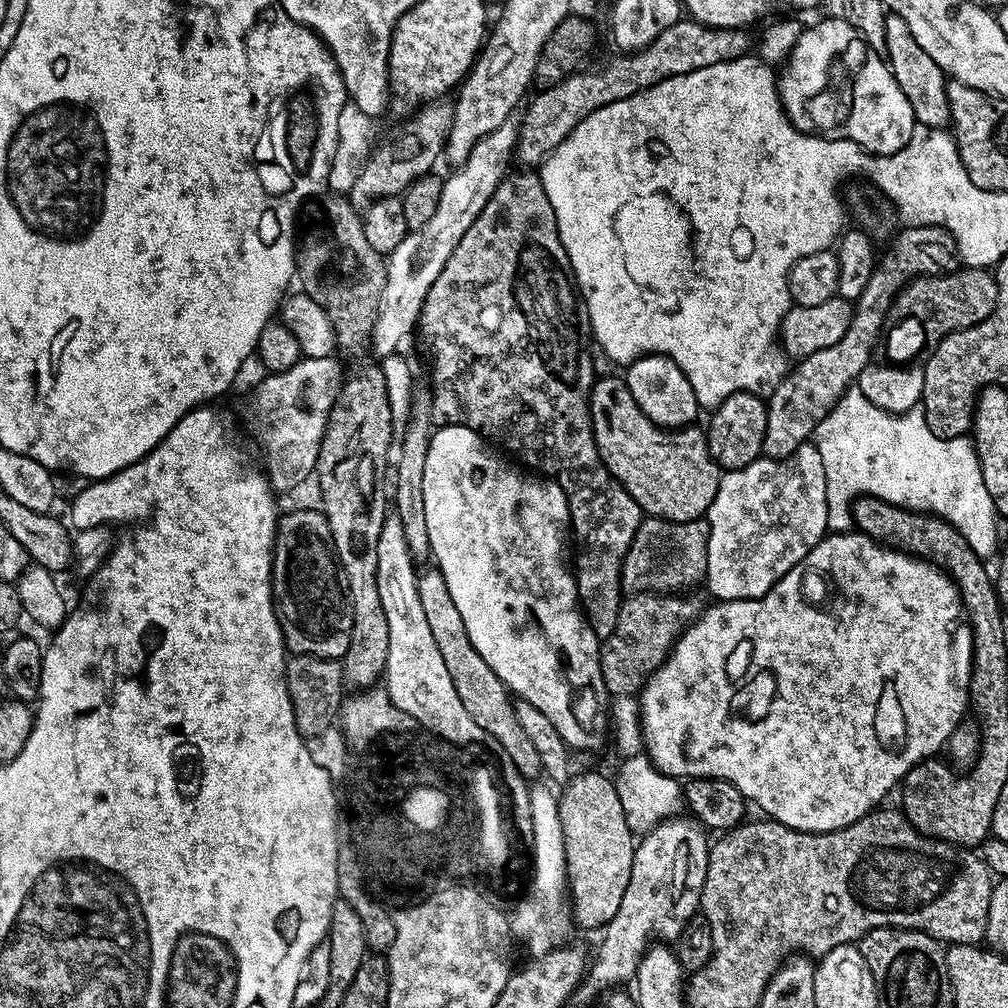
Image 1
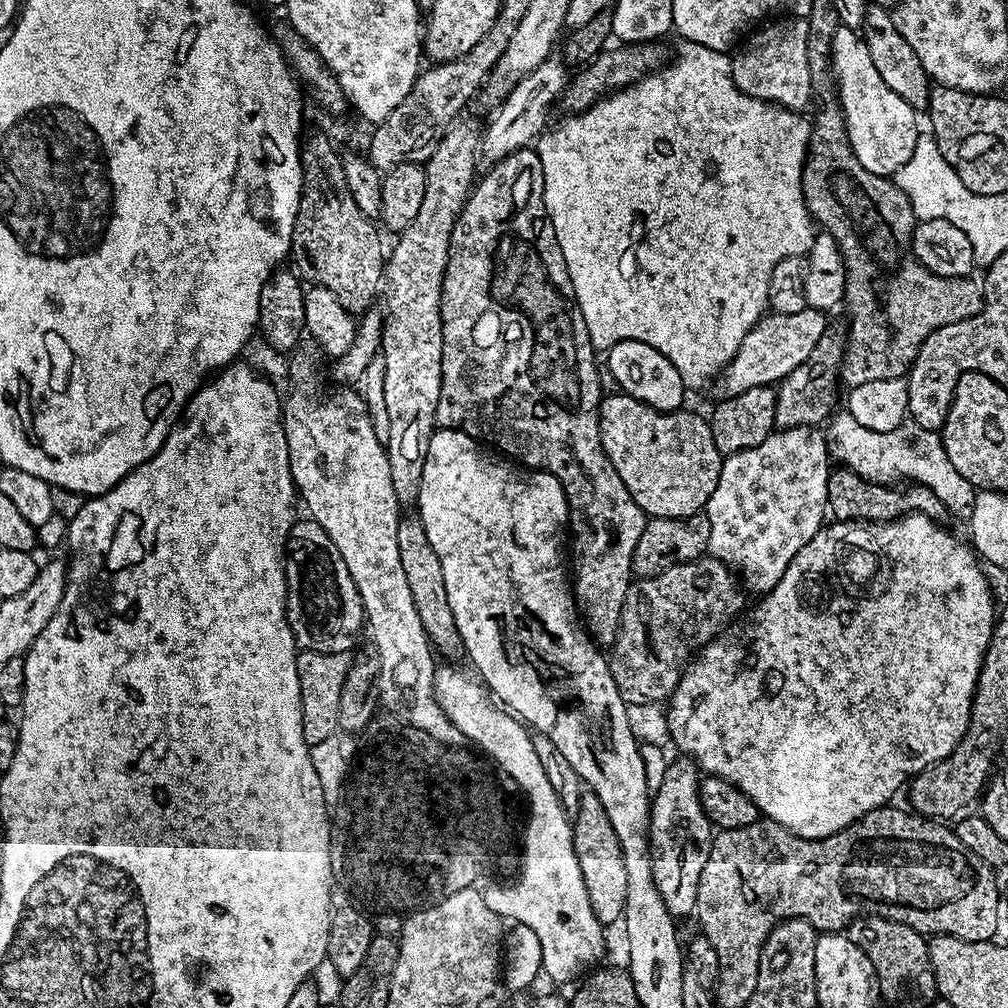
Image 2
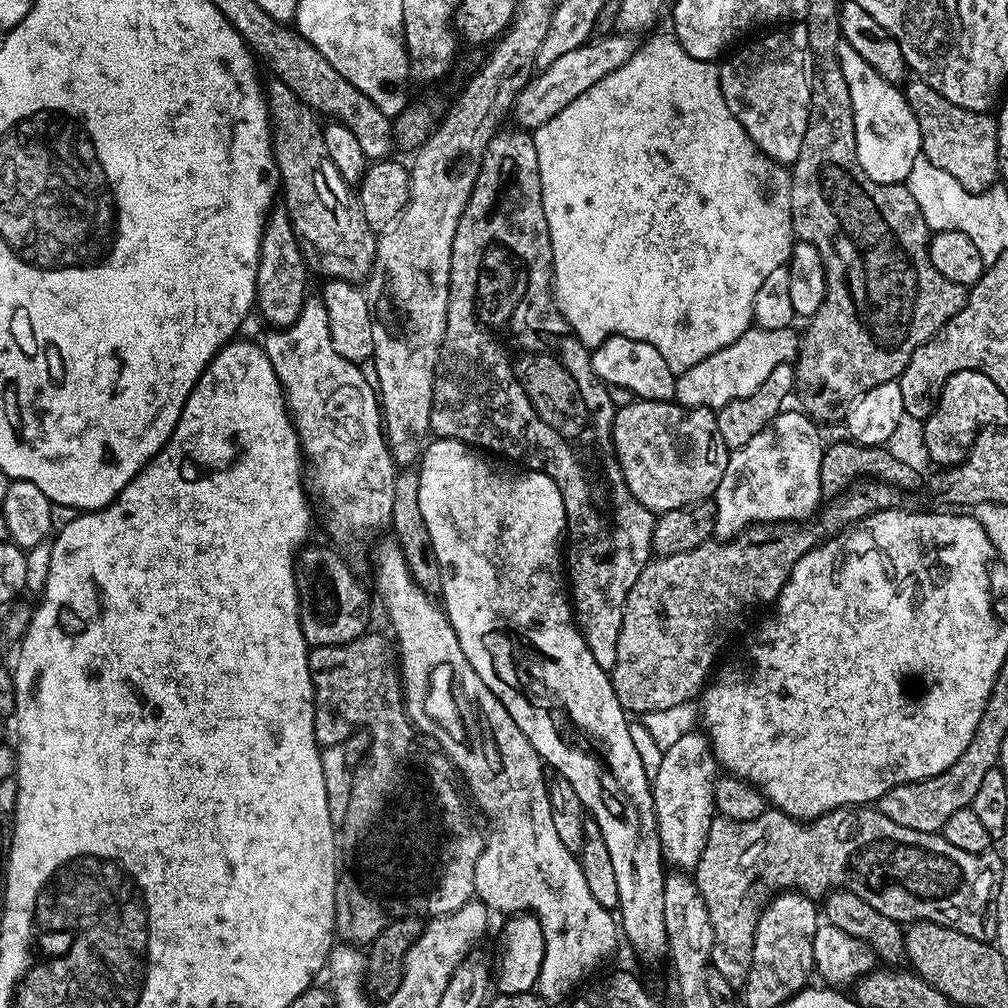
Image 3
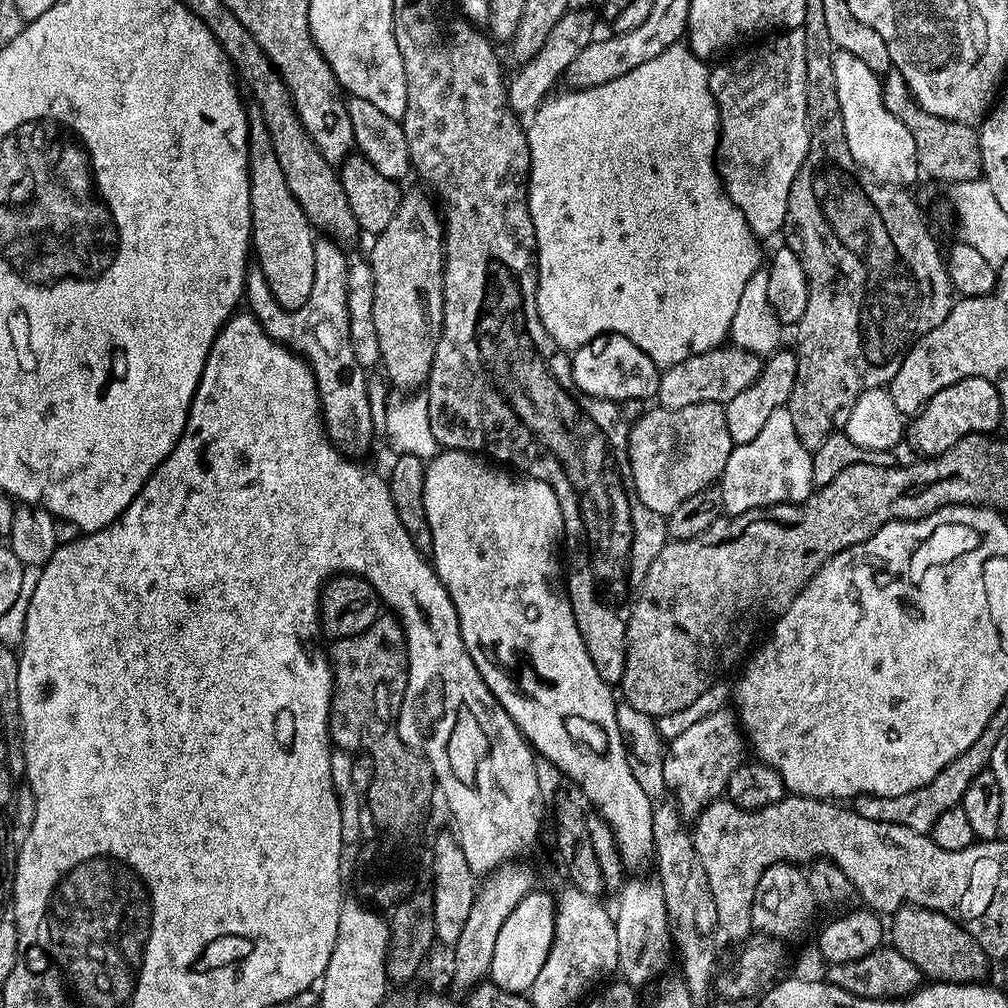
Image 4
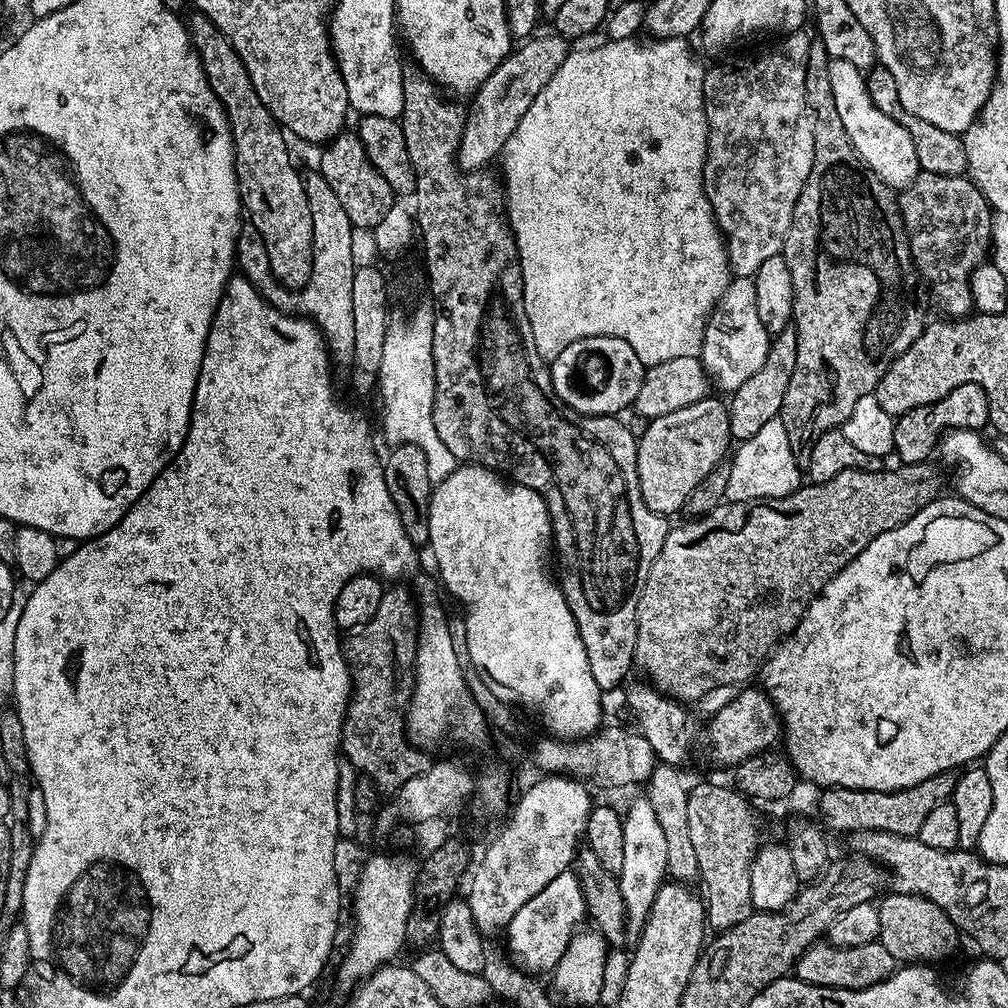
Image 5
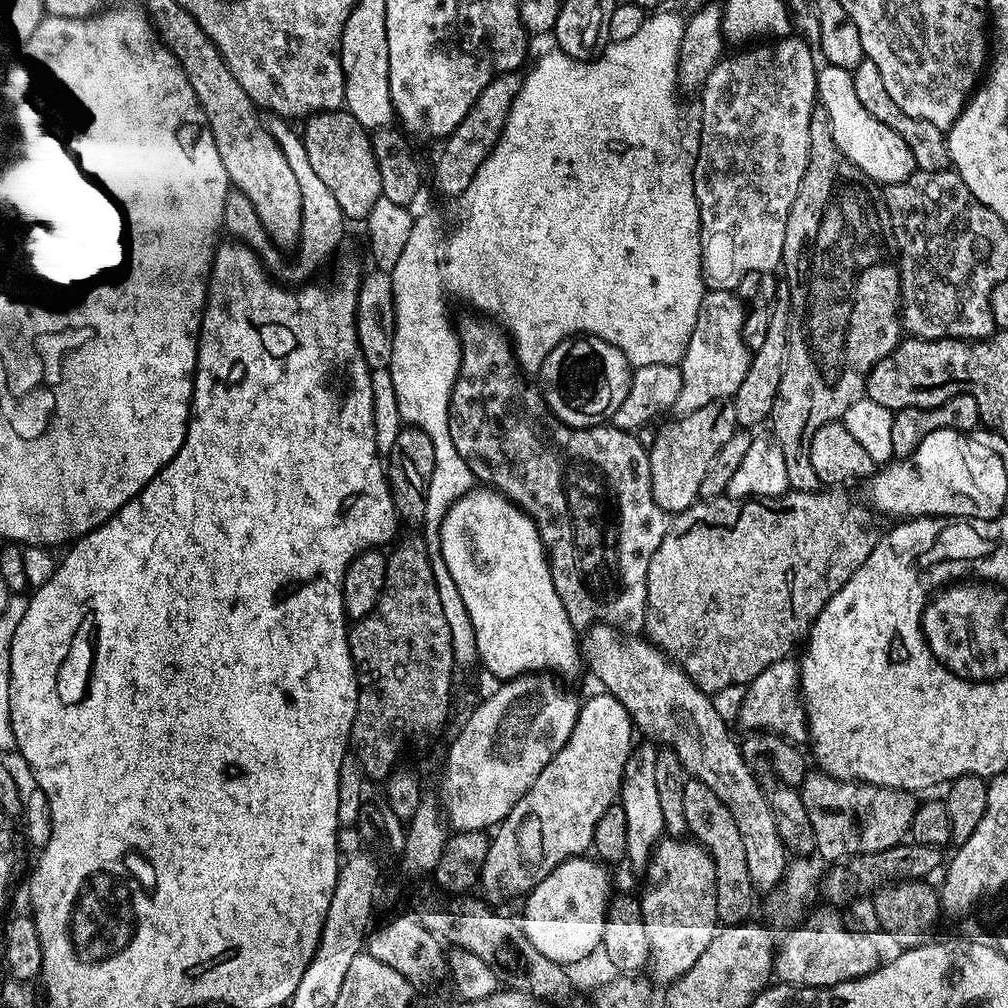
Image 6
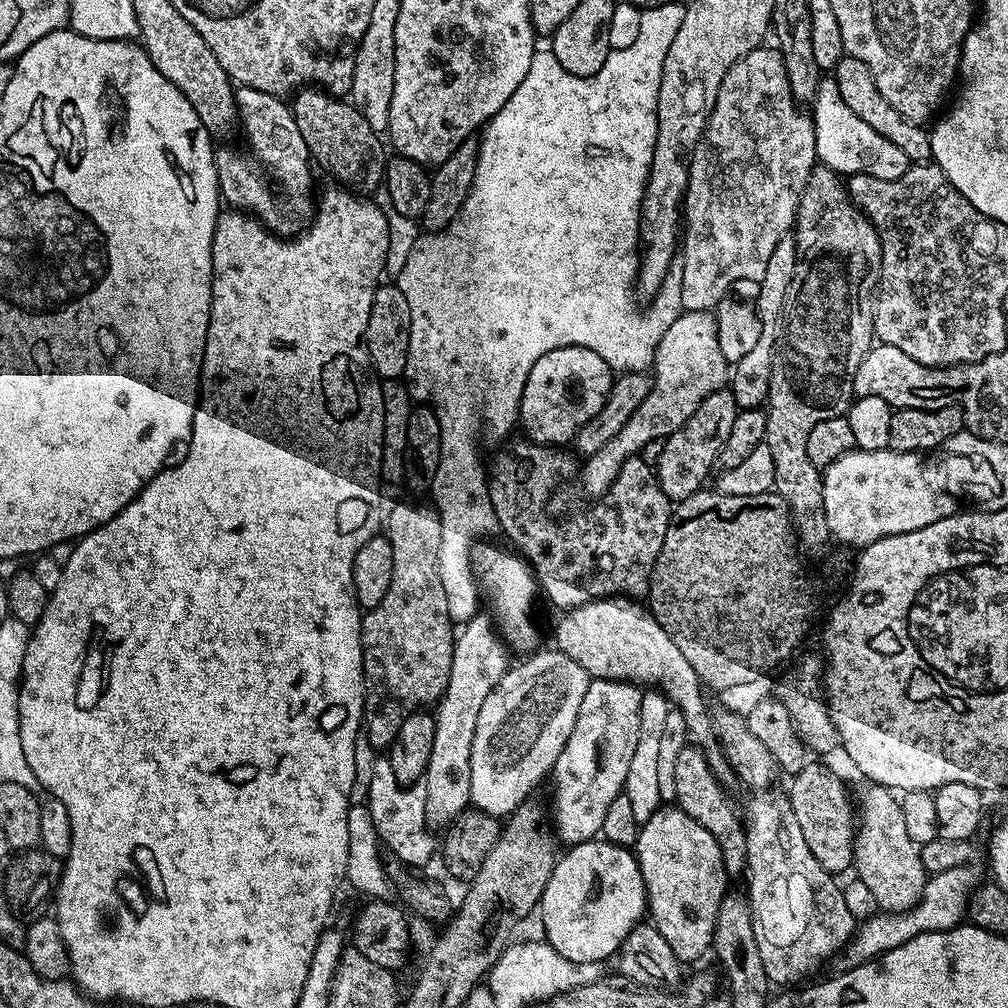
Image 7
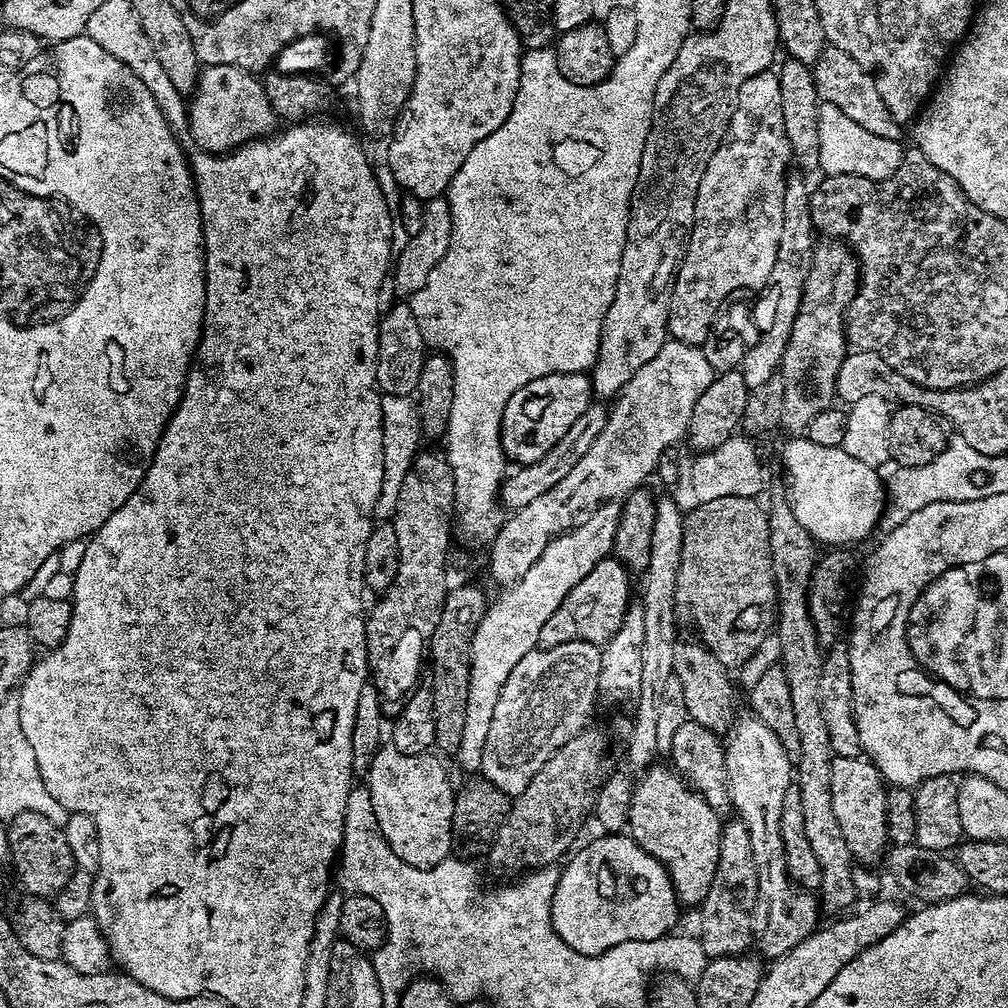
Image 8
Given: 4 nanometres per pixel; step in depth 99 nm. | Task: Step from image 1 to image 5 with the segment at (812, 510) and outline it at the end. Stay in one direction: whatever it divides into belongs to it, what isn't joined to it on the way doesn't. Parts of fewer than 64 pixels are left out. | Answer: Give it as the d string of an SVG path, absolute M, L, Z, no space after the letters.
M780 419L766 422L754 438L743 441L737 448L740 449L731 453L728 464L730 482L726 485L726 497L729 501L782 498L801 487L802 469L794 458L794 450L790 450L790 434L786 434L786 426Z

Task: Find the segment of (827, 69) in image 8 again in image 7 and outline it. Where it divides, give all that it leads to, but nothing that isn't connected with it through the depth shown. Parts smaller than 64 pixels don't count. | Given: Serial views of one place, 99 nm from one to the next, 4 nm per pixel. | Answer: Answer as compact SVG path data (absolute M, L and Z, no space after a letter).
M844 55L836 63L834 79L838 82L838 92L842 94L842 102L846 102L846 106L850 106L850 110L854 110L854 114L858 114L858 118L862 118L866 126L870 126L870 130L878 130L878 134L882 134L886 142L894 142L894 146L898 146L898 150L902 150L902 154L906 154L910 162L932 160L932 138L929 129L907 120L902 114L898 114L898 110L894 110L894 106L890 106L890 102L886 102L886 98L882 98L874 82L874 74L870 74L866 62L858 62L858 58Z

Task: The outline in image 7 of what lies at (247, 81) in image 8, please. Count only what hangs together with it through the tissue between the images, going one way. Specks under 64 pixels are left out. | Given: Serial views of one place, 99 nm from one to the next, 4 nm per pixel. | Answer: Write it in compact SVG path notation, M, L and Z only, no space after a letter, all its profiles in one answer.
M239 87L236 91L236 111L239 124L253 152L272 170L284 187L286 206L276 212L274 198L267 184L260 179L255 166L240 153L228 146L222 146L212 154L214 178L218 180L220 192L228 205L235 211L255 216L269 231L276 231L288 238L294 230L290 228L290 213L294 216L311 217L314 212L312 196L312 159L306 140L299 131L297 120L293 117L291 105L281 97L253 87Z

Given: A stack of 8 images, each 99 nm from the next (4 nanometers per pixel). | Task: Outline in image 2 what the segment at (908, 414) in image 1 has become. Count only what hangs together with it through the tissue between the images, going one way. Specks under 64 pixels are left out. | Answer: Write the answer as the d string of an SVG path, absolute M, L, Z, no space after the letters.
M846 410L841 411L831 421L831 424L830 452L835 459L836 456L840 459L839 463L843 467L875 484L889 486L895 485L897 482L921 484L934 490L934 494L938 494L938 498L942 498L949 513L968 514L971 511L977 489L973 488L970 482L966 482L966 478L962 478L962 474L958 474L958 470L954 470L950 458L946 458L944 444L937 433L921 431L917 440L911 440L904 430L871 432L866 430L866 426L860 426Z

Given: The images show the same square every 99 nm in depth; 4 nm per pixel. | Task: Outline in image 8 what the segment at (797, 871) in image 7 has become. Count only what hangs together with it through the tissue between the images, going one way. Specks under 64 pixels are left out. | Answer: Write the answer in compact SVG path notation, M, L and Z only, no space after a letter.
M755 718L747 719L737 719L726 736L726 771L729 775L731 807L749 831L758 870L756 908L752 912L754 944L756 948L761 948L759 951L765 957L775 958L784 956L798 946L798 942L817 931L816 919L822 916L822 912L817 897L811 891L792 892L794 884L788 875L784 857L786 836L780 827L780 819L786 790L794 783L793 761L770 726Z

